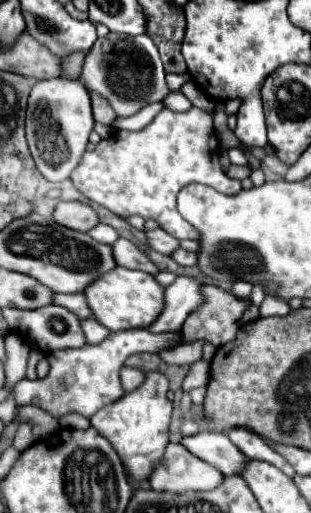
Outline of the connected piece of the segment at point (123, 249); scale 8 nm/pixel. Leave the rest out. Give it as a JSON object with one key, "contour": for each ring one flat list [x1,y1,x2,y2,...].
{"contour":[[120,237,116,245,112,245,112,251,114,251,114,259,118,261,118,265,124,265,128,269,140,269,150,275,160,273,160,269,148,259,148,255,142,249,138,249,134,243,130,243,128,239]]}

